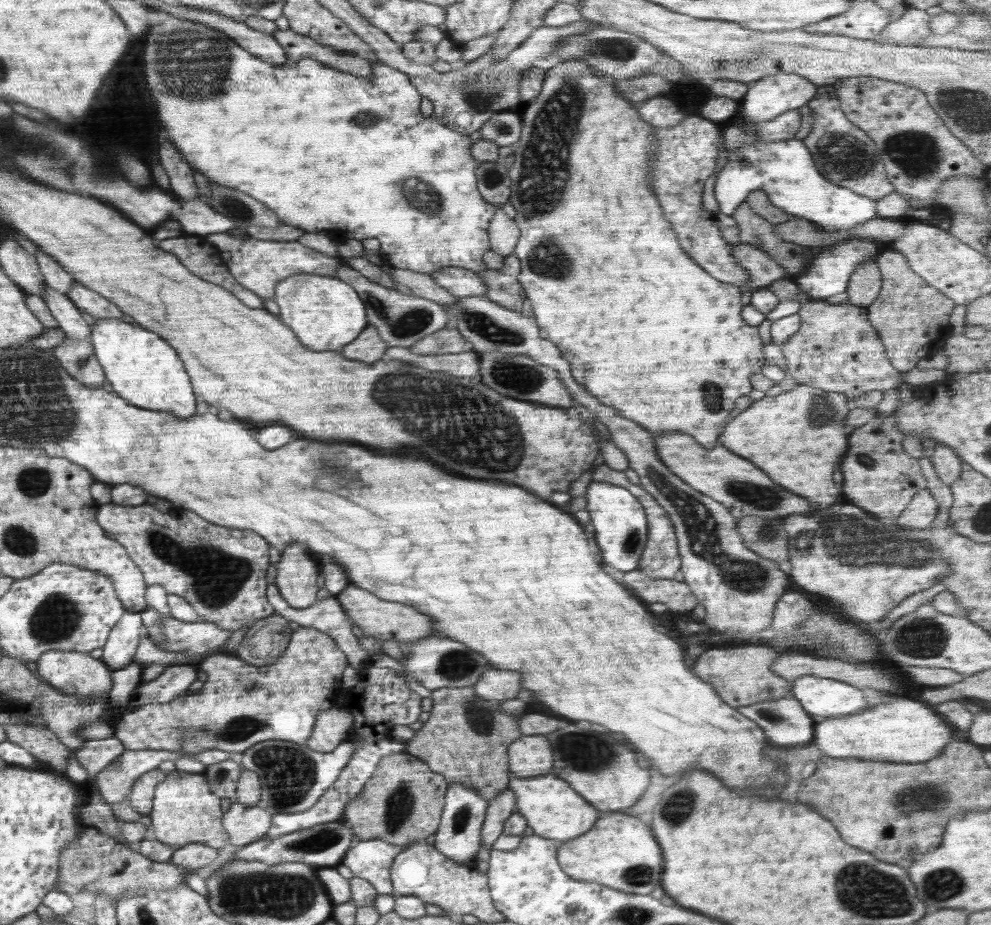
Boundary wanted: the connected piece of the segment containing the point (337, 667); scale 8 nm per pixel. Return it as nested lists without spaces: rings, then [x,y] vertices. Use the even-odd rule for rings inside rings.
[[[300,627],[293,631],[283,655],[268,666],[252,666],[235,654],[214,652],[204,657],[198,665],[209,676],[209,681],[198,694],[186,693],[186,696],[171,702],[142,706],[136,712],[119,716],[113,737],[125,750],[166,750],[179,753],[183,757],[175,762],[175,767],[190,774],[202,774],[205,766],[197,756],[208,750],[222,750],[240,755],[263,741],[305,744],[312,734],[318,714],[337,706],[343,693],[342,672],[348,665],[346,655],[338,648],[335,640],[312,627]]]

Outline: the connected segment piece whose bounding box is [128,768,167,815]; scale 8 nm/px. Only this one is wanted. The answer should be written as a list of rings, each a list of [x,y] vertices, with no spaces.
[[[152,769],[142,774],[132,785],[128,795],[132,808],[140,815],[149,815],[152,812],[154,793],[159,782],[167,777],[160,769]]]

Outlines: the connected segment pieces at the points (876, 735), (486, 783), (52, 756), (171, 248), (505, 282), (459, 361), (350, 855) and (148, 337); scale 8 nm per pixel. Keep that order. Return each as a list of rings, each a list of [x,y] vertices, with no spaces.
[[[886,700],[880,706],[872,710],[866,710],[862,714],[852,714],[844,718],[828,718],[814,727],[814,743],[826,757],[832,758],[864,758],[864,760],[882,760],[882,762],[926,762],[944,750],[944,746],[950,742],[952,736],[957,733],[946,724],[942,717],[938,716],[930,706],[919,700]]]
[[[446,688],[430,692],[433,701],[430,718],[405,744],[405,752],[423,760],[432,772],[442,774],[451,782],[459,782],[476,789],[486,802],[508,789],[510,743],[522,737],[519,720],[528,710],[505,714],[496,701],[482,700],[474,688]]]
[[[3,725],[6,741],[22,746],[37,760],[48,763],[48,768],[64,774],[67,770],[67,758],[73,754],[47,727],[37,725]]]
[[[187,234],[180,238],[162,240],[158,246],[162,250],[178,256],[178,260],[184,262],[184,267],[202,280],[225,288],[230,294],[241,300],[242,304],[255,309],[265,308],[264,298],[236,282],[236,279],[230,274],[227,264],[221,260],[221,253],[208,242],[207,236]]]
[[[513,253],[503,259],[504,263],[500,270],[486,269],[476,272],[487,286],[484,297],[510,310],[523,311],[522,302],[526,298],[525,290],[518,282],[521,263]]]
[[[388,347],[387,351],[382,355],[382,360],[404,360],[410,364],[418,364],[424,366],[432,372],[452,372],[458,378],[470,378],[476,376],[480,370],[480,354],[474,350],[468,352],[461,352],[458,354],[442,354],[430,355],[416,354],[408,347]]]
[[[380,839],[355,841],[344,855],[341,864],[348,866],[354,877],[373,884],[377,894],[392,893],[391,866],[405,848]]]
[[[96,319],[92,326],[93,350],[113,391],[134,406],[174,413],[179,419],[193,417],[196,399],[188,374],[176,350],[158,334],[122,319]]]

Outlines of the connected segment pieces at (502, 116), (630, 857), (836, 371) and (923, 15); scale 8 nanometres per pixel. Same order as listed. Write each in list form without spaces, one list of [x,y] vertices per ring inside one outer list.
[[[518,109],[498,112],[481,126],[480,139],[495,142],[499,147],[516,146],[522,127],[521,113]]]
[[[622,811],[600,815],[582,836],[558,844],[557,859],[572,878],[630,894],[650,894],[660,884],[663,873],[662,851],[652,831],[638,817]]]
[[[806,300],[797,313],[801,320],[800,329],[781,345],[787,372],[797,383],[828,392],[842,393],[848,400],[856,400],[864,392],[871,390],[884,392],[900,384],[899,372],[889,361],[885,346],[868,318],[866,307],[854,306],[850,303],[831,304],[826,300]]]
[[[914,7],[906,9],[900,18],[889,22],[878,34],[877,39],[893,40],[899,45],[916,45],[932,35],[928,22],[931,16],[924,10]]]

